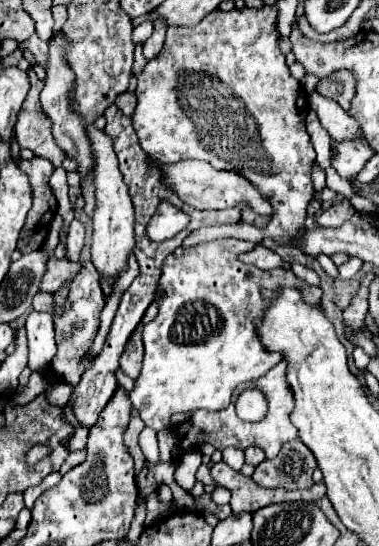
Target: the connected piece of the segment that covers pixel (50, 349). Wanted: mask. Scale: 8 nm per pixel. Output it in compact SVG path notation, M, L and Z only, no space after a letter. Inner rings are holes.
M31 311L27 315L25 329L27 329L27 345L29 345L29 367L33 369L33 373L43 373L57 351L51 315Z

